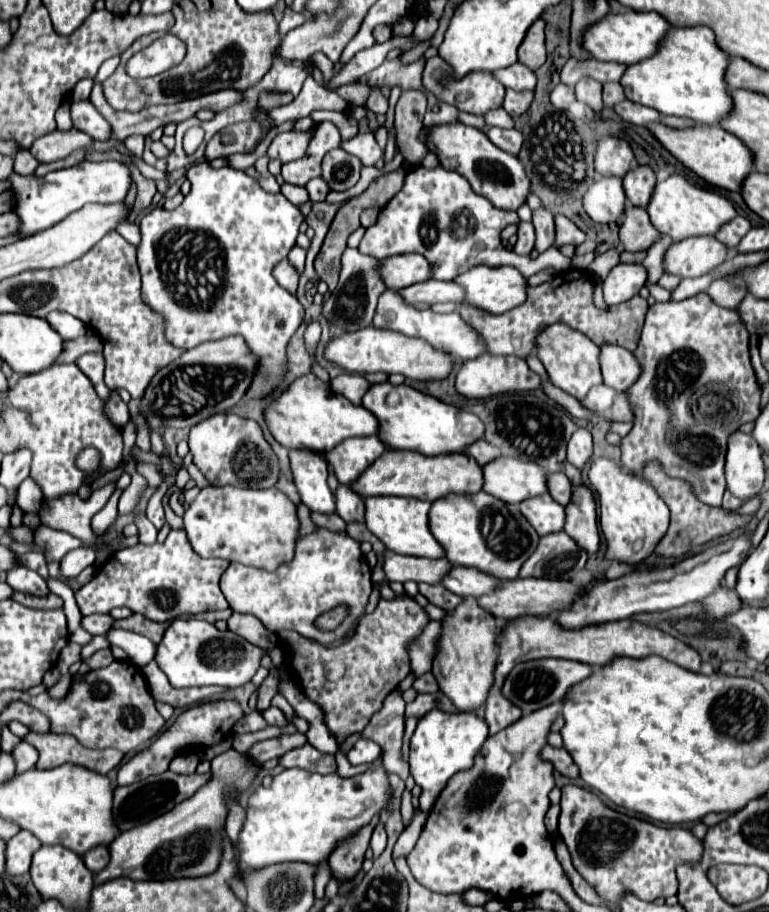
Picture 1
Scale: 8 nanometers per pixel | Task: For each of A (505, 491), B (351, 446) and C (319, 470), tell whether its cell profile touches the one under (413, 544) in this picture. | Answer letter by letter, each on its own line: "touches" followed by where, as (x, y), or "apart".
A: apart
B: apart
C: apart

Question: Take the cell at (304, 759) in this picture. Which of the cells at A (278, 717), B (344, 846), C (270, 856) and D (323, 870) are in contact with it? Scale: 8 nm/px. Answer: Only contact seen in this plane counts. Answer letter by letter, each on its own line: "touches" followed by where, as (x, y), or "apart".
A: apart
B: apart
C: touches (310, 770)
D: apart

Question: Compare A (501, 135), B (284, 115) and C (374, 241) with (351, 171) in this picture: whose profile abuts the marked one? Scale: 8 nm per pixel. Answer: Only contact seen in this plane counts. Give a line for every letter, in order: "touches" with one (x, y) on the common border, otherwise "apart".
A: apart
B: apart
C: apart

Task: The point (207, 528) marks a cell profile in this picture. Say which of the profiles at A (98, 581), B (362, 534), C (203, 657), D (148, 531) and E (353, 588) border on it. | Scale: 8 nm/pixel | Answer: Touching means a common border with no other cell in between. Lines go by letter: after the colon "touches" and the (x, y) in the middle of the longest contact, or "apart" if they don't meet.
A: touches (199, 554)
B: apart
C: apart
D: apart
E: touches (266, 568)

